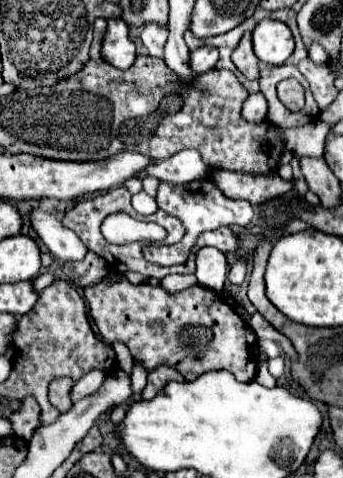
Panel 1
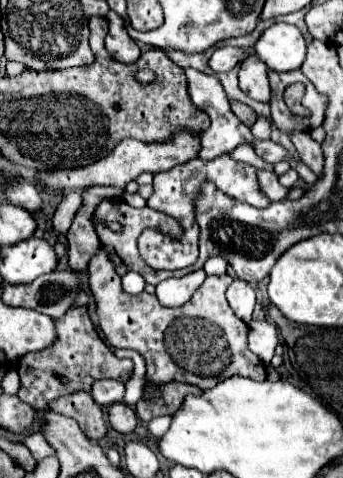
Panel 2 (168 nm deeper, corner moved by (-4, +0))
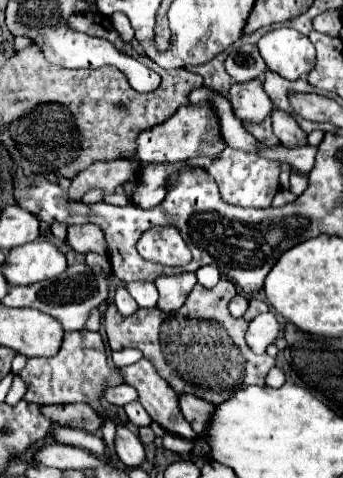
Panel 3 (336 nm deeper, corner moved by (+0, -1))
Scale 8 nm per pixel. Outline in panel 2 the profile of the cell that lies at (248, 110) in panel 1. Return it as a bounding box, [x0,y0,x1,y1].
[251,115,271,141]

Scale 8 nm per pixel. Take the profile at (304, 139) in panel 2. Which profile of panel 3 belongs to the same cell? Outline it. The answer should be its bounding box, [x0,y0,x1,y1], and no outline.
[273,110,307,146]

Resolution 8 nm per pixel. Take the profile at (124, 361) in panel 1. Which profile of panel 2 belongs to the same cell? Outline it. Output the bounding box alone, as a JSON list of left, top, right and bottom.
[115,349,145,405]

